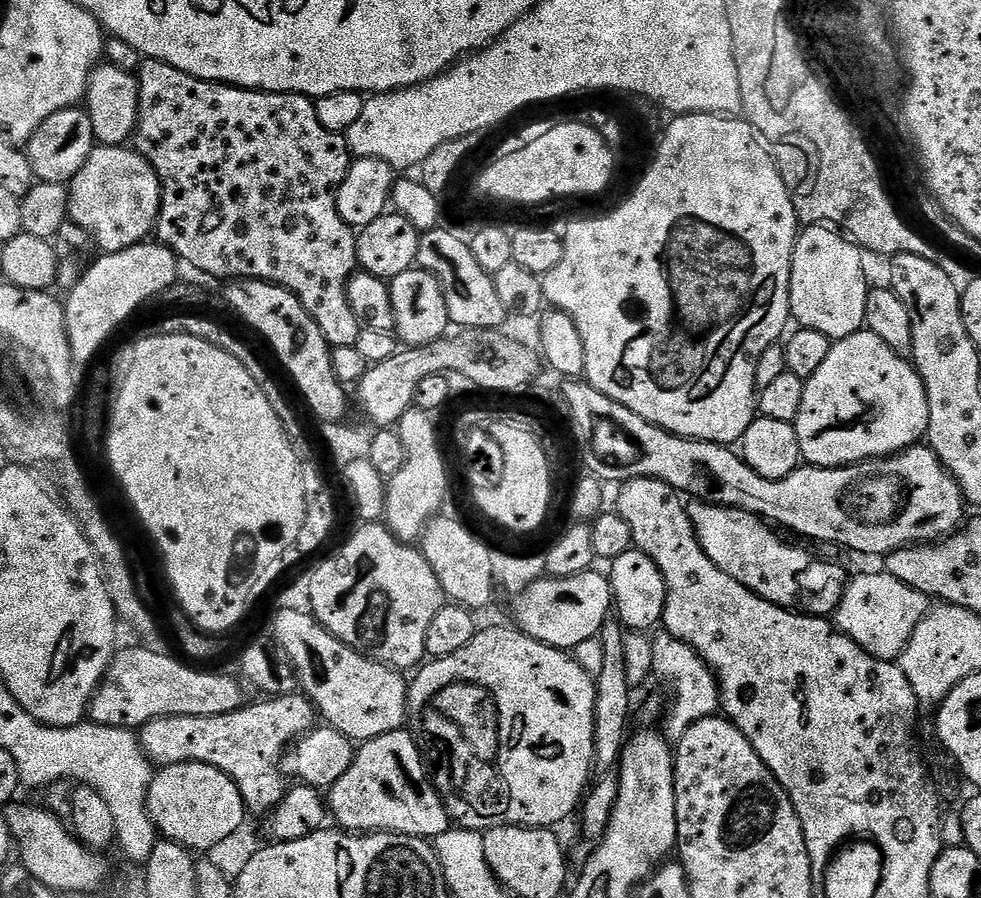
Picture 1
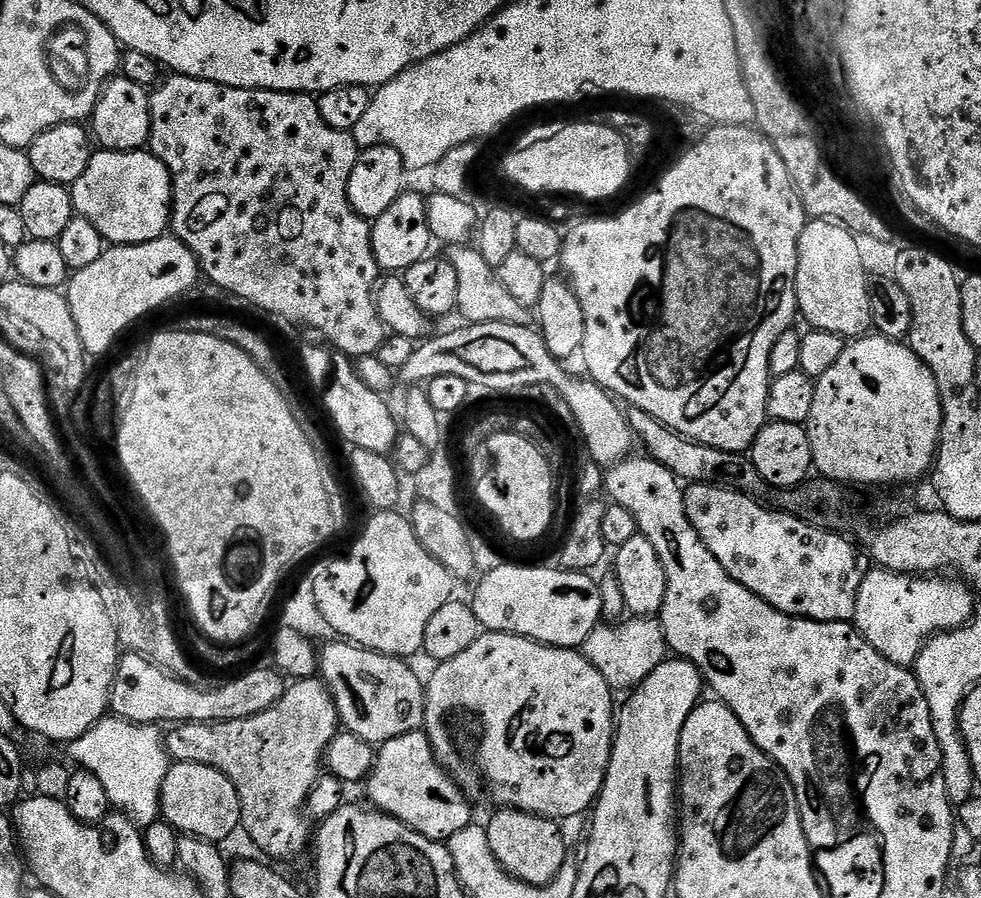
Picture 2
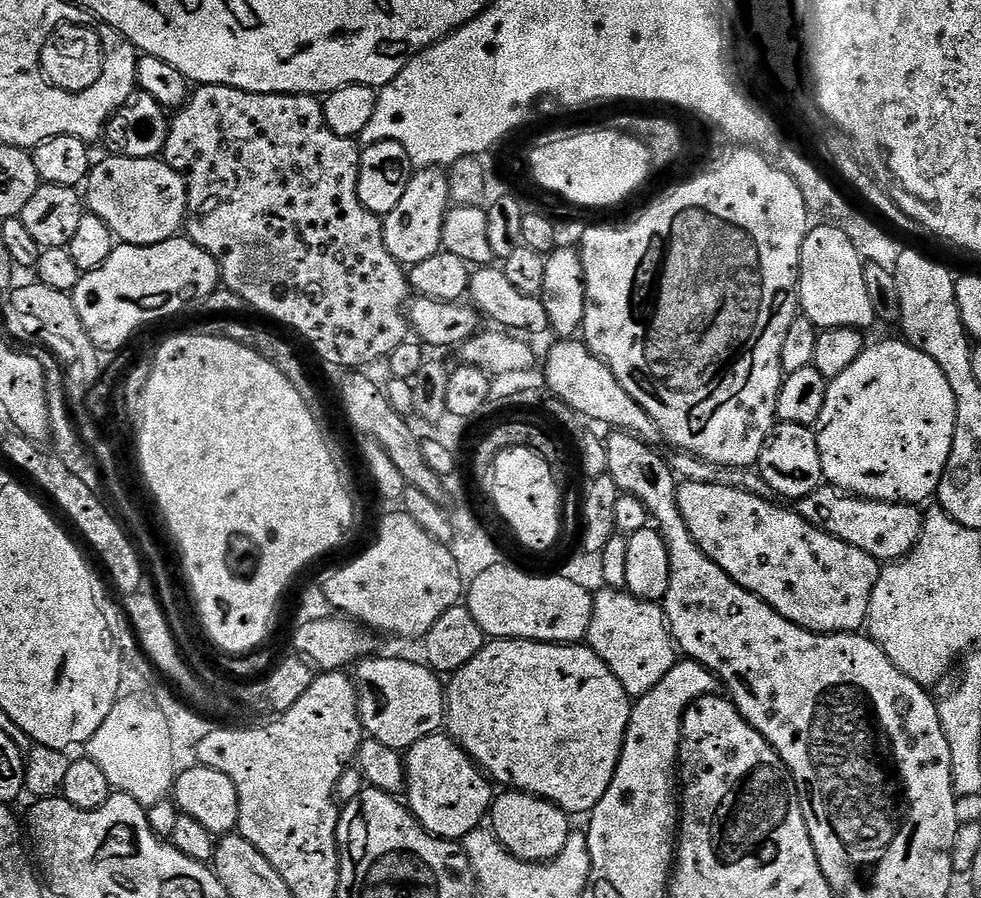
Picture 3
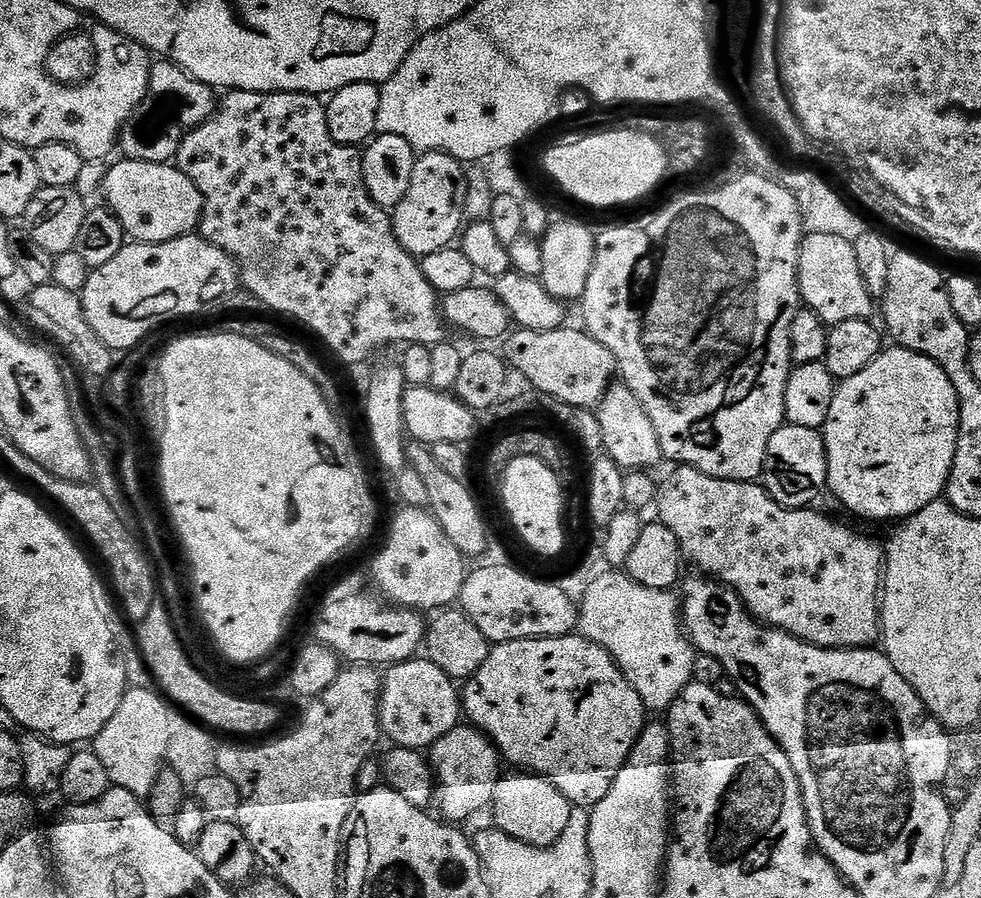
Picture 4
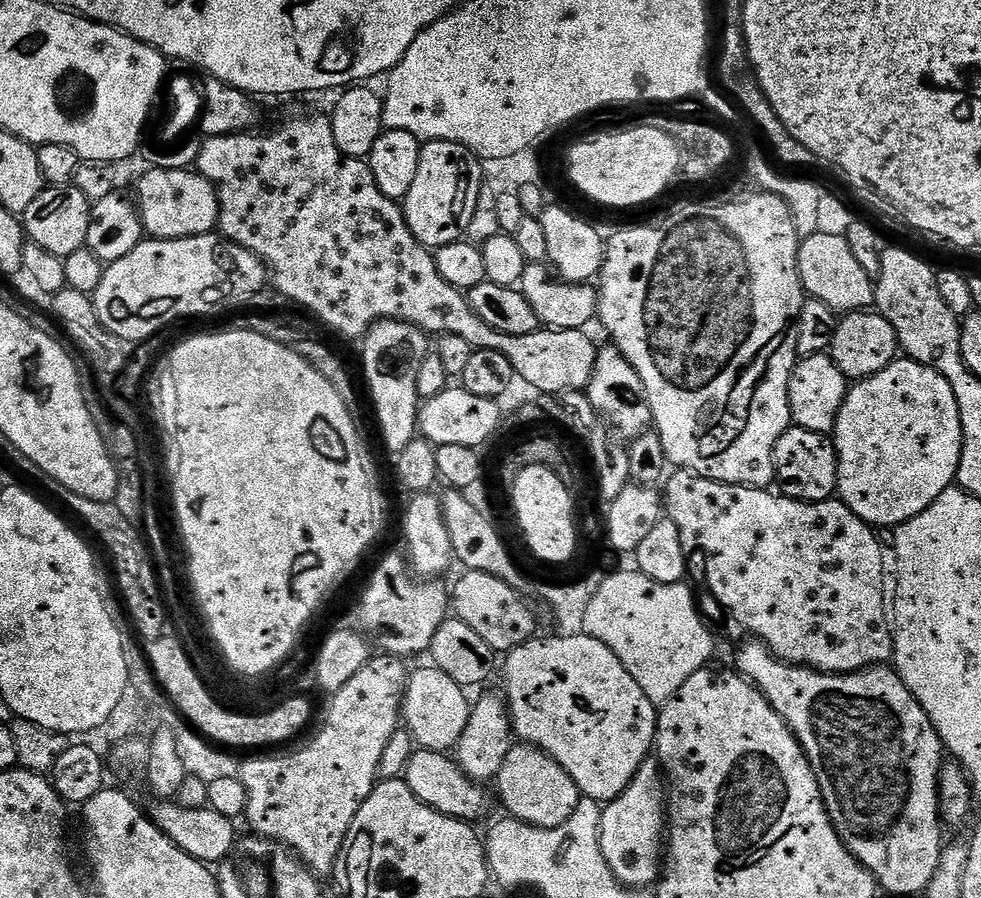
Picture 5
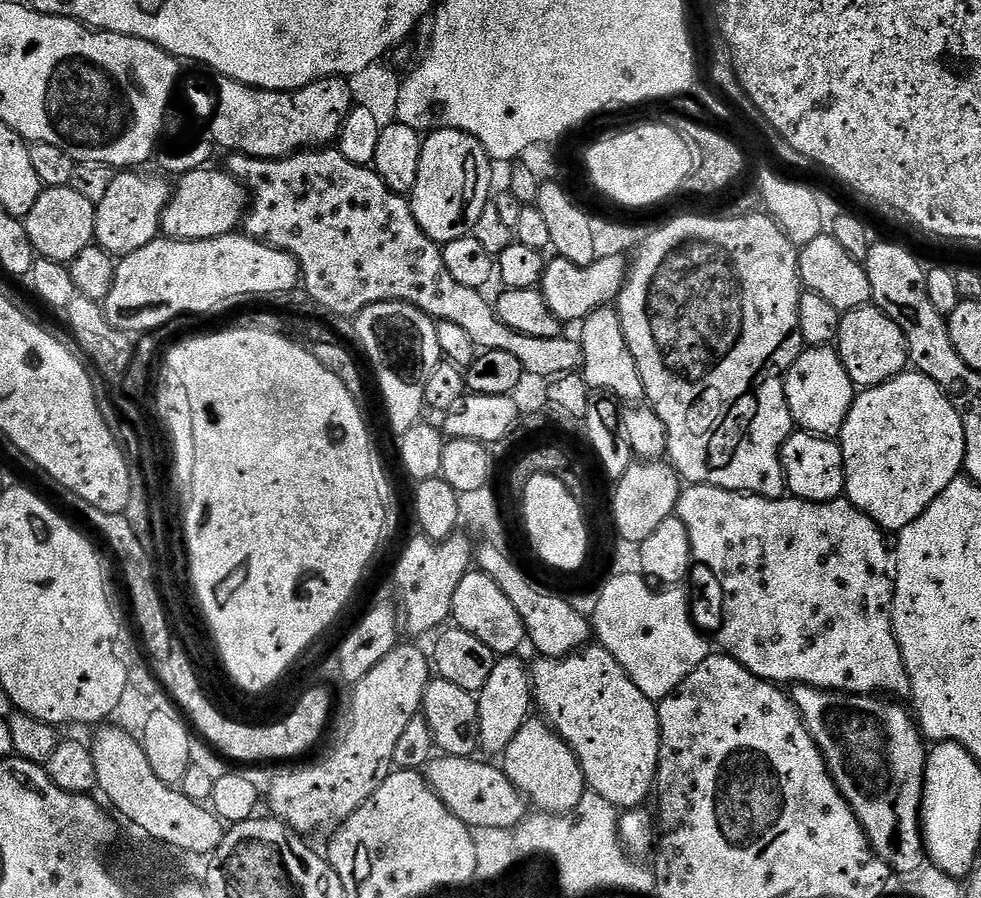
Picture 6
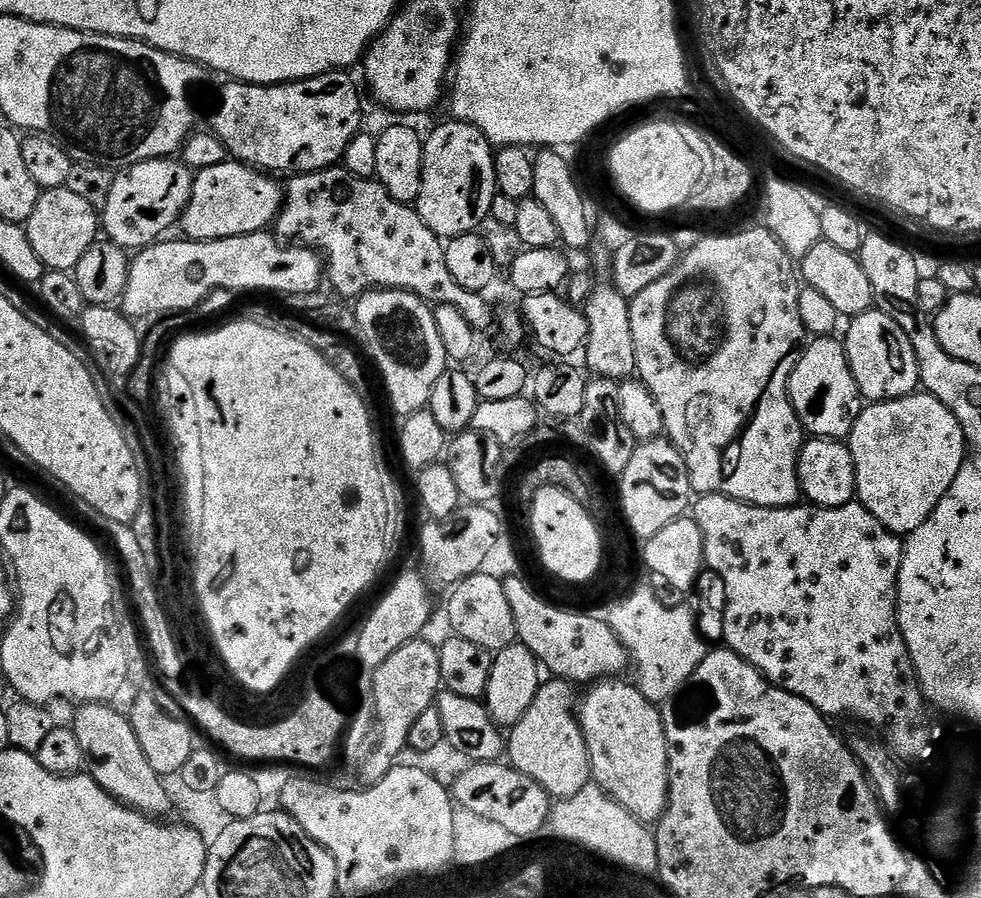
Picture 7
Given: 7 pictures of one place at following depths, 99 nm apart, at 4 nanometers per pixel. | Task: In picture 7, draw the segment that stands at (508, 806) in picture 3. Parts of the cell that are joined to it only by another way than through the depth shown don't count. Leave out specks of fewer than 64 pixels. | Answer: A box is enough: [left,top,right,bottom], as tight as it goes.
[506,678,592,801]

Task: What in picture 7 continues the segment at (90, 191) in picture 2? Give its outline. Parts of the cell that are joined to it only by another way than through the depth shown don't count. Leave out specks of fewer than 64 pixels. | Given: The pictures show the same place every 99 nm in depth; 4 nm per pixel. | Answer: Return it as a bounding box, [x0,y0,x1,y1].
[183,158,285,240]

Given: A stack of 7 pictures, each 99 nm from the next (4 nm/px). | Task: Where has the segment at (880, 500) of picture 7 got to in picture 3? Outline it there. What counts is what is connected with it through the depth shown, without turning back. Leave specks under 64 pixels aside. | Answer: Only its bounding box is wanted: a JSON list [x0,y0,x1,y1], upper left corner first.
[814,339,956,505]

